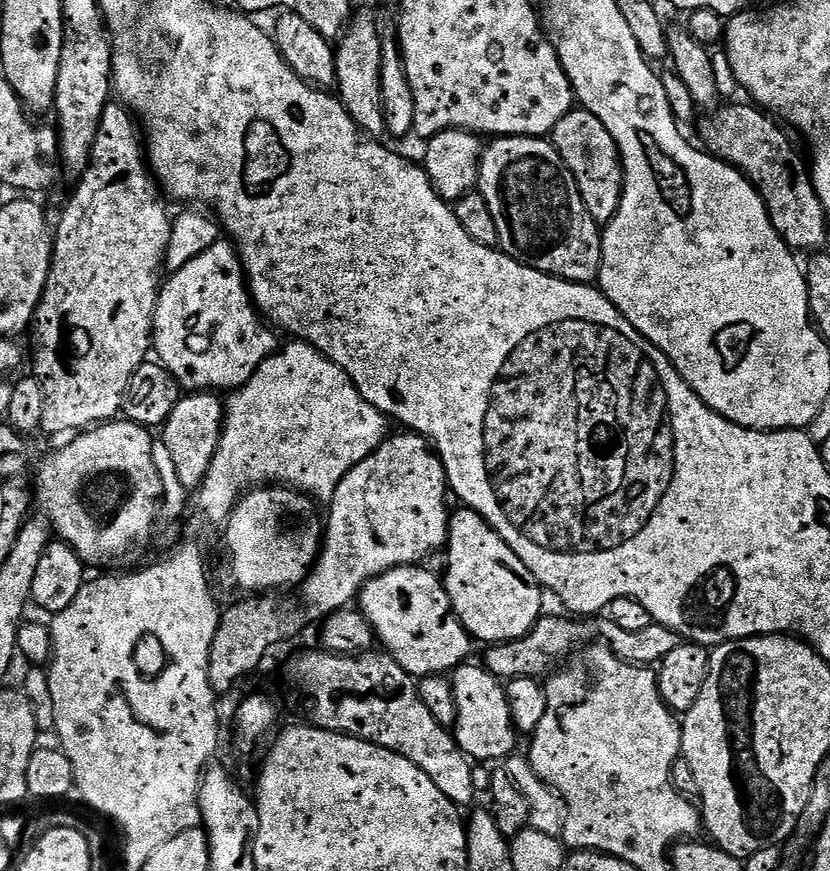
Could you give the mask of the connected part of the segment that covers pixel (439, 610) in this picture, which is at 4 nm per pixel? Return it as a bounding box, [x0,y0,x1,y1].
[358,566,474,678]

